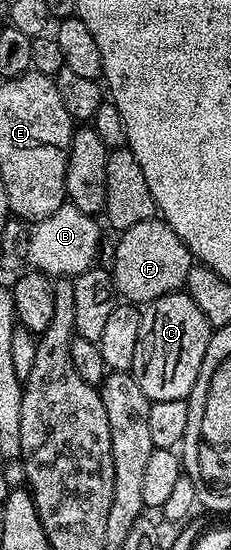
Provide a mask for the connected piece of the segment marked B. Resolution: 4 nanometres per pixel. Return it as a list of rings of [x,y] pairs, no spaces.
[[[64,204],[48,219],[35,221],[29,226],[30,238],[26,241],[26,261],[31,270],[45,273],[51,279],[79,277],[84,271],[95,268],[98,248],[102,245],[102,229],[89,213],[80,207]]]

